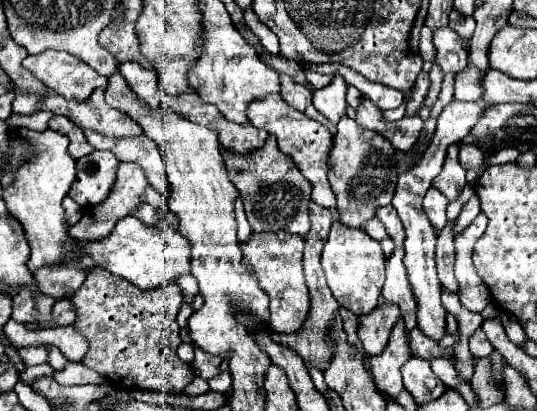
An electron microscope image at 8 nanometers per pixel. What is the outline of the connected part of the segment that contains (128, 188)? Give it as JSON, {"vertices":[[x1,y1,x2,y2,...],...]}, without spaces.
{"vertices":[[119,163,119,167,117,167,117,179,115,179,115,185,113,185,109,197,103,203,99,203,99,205,87,207,83,211,81,221,69,229,69,235,73,239,79,239,79,241,93,241,93,239,107,237,111,233,113,225,119,219,131,215,131,211,141,203,141,195,143,195,143,191,145,191,147,185,149,185,149,181,145,179,143,171,135,163]]}

